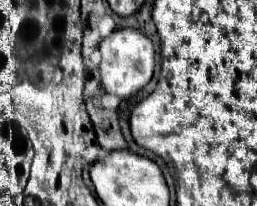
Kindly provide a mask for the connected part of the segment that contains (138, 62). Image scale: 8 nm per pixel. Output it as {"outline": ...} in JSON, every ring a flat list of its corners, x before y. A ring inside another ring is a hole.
{"outline":[[131,27,115,29,109,37,105,37,99,43,99,51,101,51,101,65,99,65,101,85,107,93,127,99,151,81,155,67,155,49,149,37,145,37,139,29,131,29]]}

